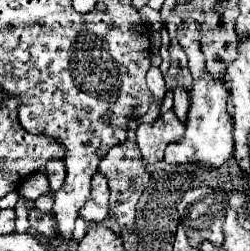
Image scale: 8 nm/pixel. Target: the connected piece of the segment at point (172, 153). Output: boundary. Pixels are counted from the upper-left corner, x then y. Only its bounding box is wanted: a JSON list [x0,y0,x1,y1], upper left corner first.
[165,25,234,169]

